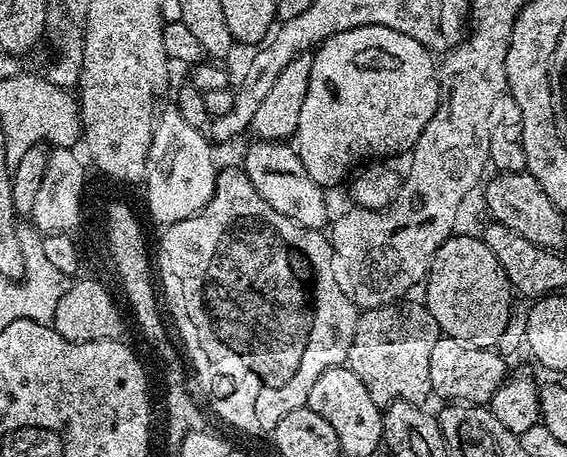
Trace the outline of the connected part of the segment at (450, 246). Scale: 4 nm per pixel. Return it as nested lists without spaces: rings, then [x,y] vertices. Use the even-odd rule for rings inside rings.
[[[479,236],[447,237],[432,256],[427,285],[426,304],[440,324],[441,334],[483,349],[493,348],[499,342],[514,304],[514,290],[498,259],[494,259],[494,251]]]

